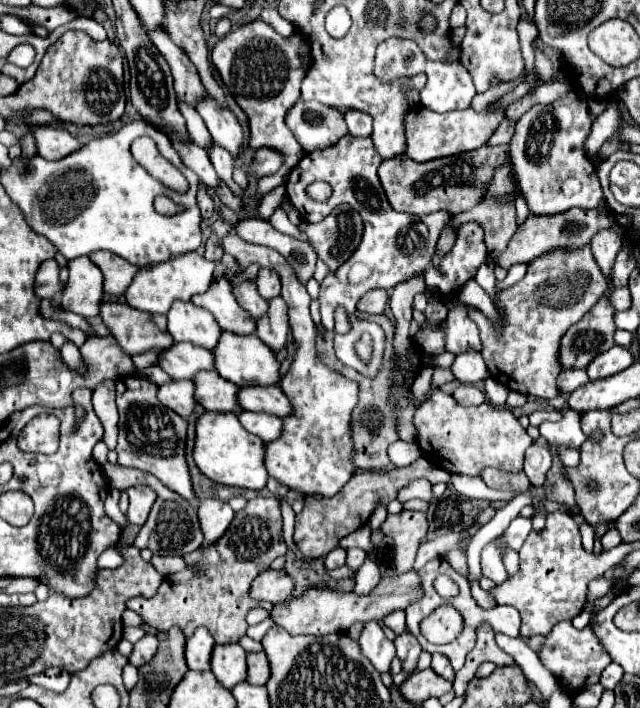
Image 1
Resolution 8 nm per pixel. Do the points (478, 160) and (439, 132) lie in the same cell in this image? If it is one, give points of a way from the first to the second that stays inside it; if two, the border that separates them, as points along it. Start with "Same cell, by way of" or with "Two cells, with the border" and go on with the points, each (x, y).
Two cells, with the border (405, 153), (412, 160), (422, 163), (428, 160), (435, 160), (436, 158), (470, 153), (485, 144)

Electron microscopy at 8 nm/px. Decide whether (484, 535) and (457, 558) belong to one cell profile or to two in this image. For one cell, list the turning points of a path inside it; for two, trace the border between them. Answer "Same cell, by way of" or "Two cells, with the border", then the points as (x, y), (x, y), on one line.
Two cells, with the border (464, 550), (467, 556), (468, 566), (472, 578)

